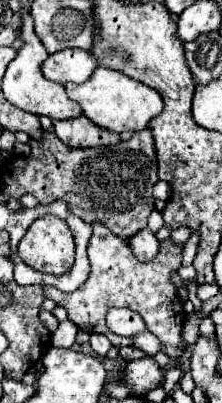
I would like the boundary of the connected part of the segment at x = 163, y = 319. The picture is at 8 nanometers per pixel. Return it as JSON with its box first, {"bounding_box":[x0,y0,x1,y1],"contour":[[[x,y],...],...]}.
{"bounding_box":[44,222,184,358],"contour":[[[94,222],[92,224],[94,234],[88,244],[88,258],[90,258],[90,276],[88,280],[74,292],[62,292],[54,286],[44,286],[44,296],[52,298],[58,306],[64,306],[68,310],[68,320],[72,320],[78,328],[86,332],[102,332],[108,336],[108,340],[120,348],[126,344],[132,344],[130,337],[116,335],[106,326],[104,316],[112,306],[130,308],[136,314],[142,316],[146,322],[146,328],[156,334],[164,346],[164,352],[170,358],[176,358],[184,352],[182,348],[182,324],[184,324],[184,308],[182,300],[178,296],[178,288],[174,286],[172,272],[182,266],[182,244],[174,244],[170,238],[160,244],[160,252],[150,262],[138,262],[138,258],[128,248],[128,242],[112,234],[104,224]]]}

